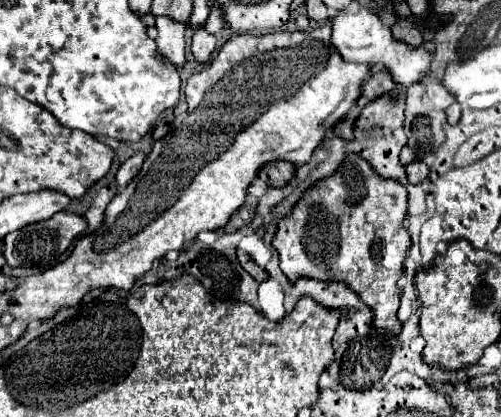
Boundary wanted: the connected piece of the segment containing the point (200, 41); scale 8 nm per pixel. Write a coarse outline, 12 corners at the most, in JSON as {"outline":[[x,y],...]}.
{"outline":[[199,29],[193,35],[195,61],[207,63],[215,51],[215,37]]}

